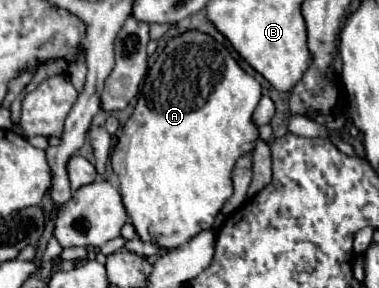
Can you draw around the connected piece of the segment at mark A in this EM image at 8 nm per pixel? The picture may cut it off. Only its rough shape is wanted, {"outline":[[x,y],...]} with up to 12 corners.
{"outline":[[174,37],[110,156],[138,237],[178,249],[232,193],[262,99]]}

